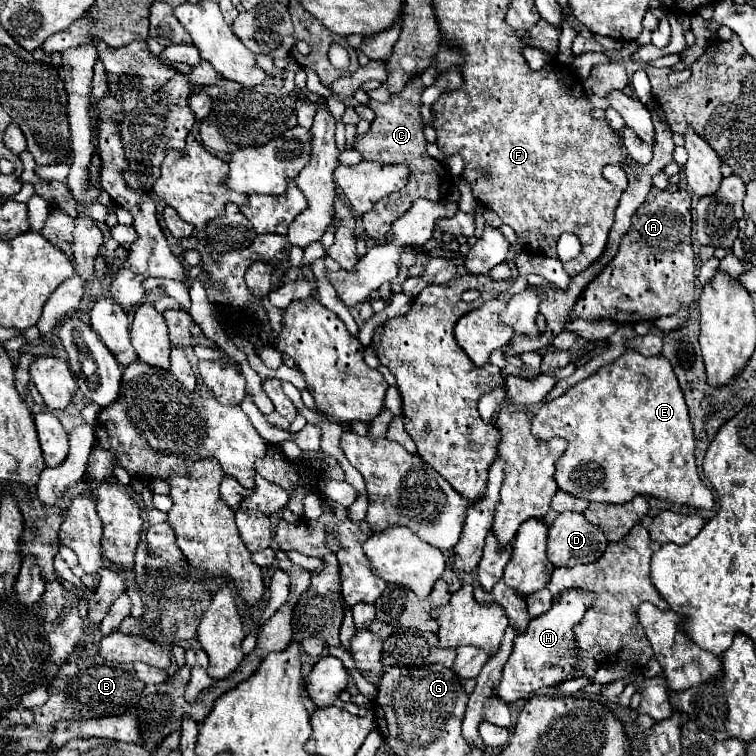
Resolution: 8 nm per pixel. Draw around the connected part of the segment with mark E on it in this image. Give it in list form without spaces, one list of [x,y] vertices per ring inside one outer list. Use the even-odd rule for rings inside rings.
[[[627,351],[611,365],[597,369],[591,377],[569,387],[563,395],[543,401],[533,417],[535,437],[551,439],[563,437],[569,441],[567,451],[557,461],[557,485],[559,489],[579,495],[587,501],[601,503],[627,503],[633,495],[653,495],[671,503],[689,507],[711,509],[713,493],[699,479],[695,465],[695,437],[689,421],[689,411],[673,373],[671,363],[665,357],[643,357],[637,351]]]

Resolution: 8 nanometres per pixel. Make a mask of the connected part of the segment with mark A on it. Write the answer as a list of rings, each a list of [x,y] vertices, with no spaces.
[[[653,187],[647,201],[633,215],[631,229],[623,235],[619,253],[609,265],[587,285],[573,307],[571,319],[613,319],[617,323],[653,321],[663,315],[675,315],[693,303],[695,295],[695,253],[691,247],[691,195],[683,189],[669,191]]]

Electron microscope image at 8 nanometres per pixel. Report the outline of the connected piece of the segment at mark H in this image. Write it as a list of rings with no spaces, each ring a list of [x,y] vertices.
[[[569,589],[563,591],[559,601],[553,601],[553,607],[531,619],[527,629],[523,633],[517,633],[515,643],[513,643],[513,653],[509,657],[509,661],[505,663],[503,669],[503,679],[499,683],[499,687],[495,687],[495,693],[499,697],[503,697],[507,703],[513,703],[517,699],[527,699],[531,697],[535,691],[545,689],[545,687],[553,687],[565,679],[569,679],[571,673],[575,673],[577,669],[573,667],[577,663],[577,643],[575,643],[575,633],[573,627],[581,623],[585,611],[593,605],[595,601],[595,593],[593,591],[583,591],[583,589]]]

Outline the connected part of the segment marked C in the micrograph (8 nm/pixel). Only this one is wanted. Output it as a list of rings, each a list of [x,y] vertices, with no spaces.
[[[415,75],[401,93],[391,95],[391,99],[387,103],[377,103],[377,101],[369,101],[369,107],[375,111],[375,121],[371,123],[371,129],[365,135],[357,135],[353,141],[353,149],[357,149],[363,159],[371,159],[371,161],[379,161],[383,165],[407,165],[411,175],[407,185],[399,191],[399,193],[391,193],[387,197],[383,197],[381,201],[375,203],[375,207],[365,213],[361,217],[361,223],[365,227],[365,231],[377,239],[383,241],[387,237],[389,225],[403,215],[403,211],[407,211],[415,199],[431,199],[431,201],[441,201],[445,199],[447,191],[451,189],[451,173],[445,169],[445,165],[433,157],[427,155],[427,139],[423,135],[423,117],[421,117],[421,95],[425,91],[425,85],[421,81],[419,75]]]

